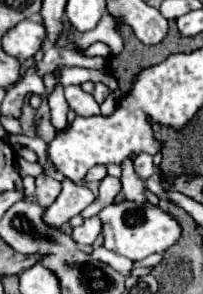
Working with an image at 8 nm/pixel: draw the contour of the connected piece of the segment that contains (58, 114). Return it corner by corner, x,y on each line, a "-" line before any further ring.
56,84
46,100
48,100
48,106
50,106
50,122
52,122
52,126
56,130
64,130
66,124
68,124
68,120
66,120
68,102
64,98
64,86

